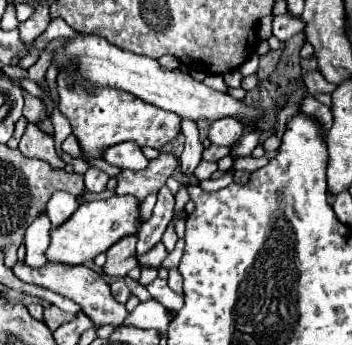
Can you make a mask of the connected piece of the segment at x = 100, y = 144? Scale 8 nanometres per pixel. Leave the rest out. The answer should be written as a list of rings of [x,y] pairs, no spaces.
[[[59,69],[57,73],[57,95],[59,95],[59,111],[71,121],[73,135],[79,141],[85,159],[101,159],[107,147],[113,147],[123,141],[133,141],[141,147],[163,149],[173,137],[181,133],[181,117],[177,113],[169,113],[157,109],[155,105],[147,105],[137,101],[137,97],[129,93],[121,93],[119,89],[93,89],[85,91],[73,77],[69,69]]]

